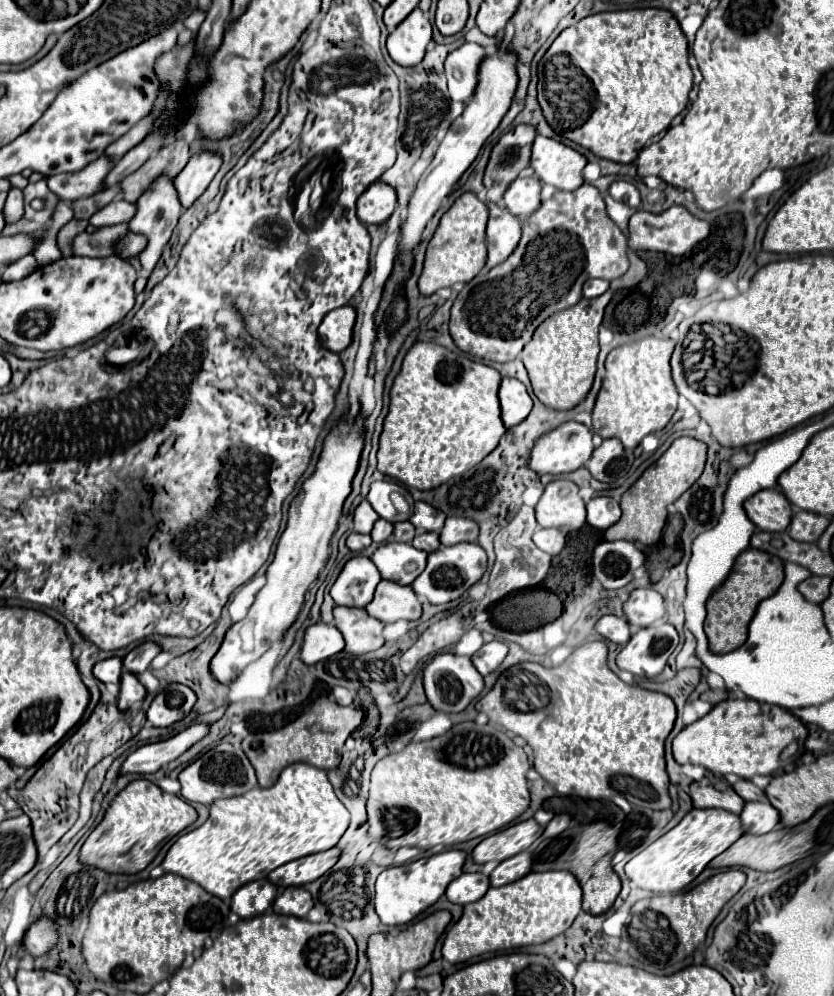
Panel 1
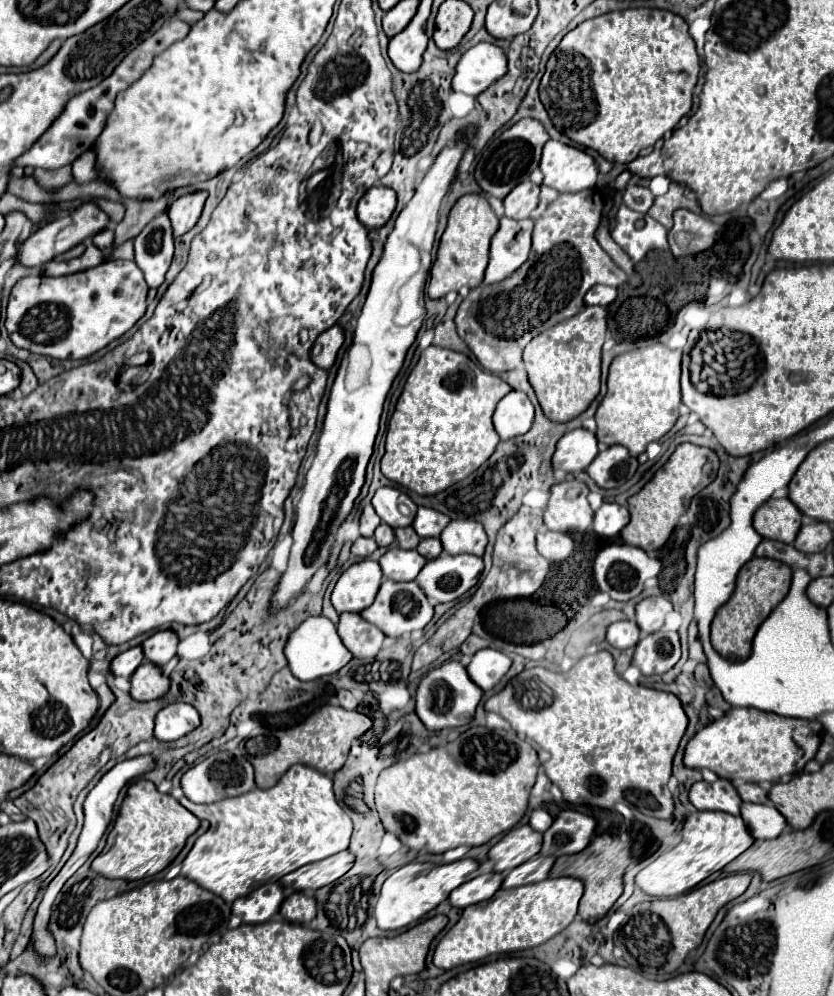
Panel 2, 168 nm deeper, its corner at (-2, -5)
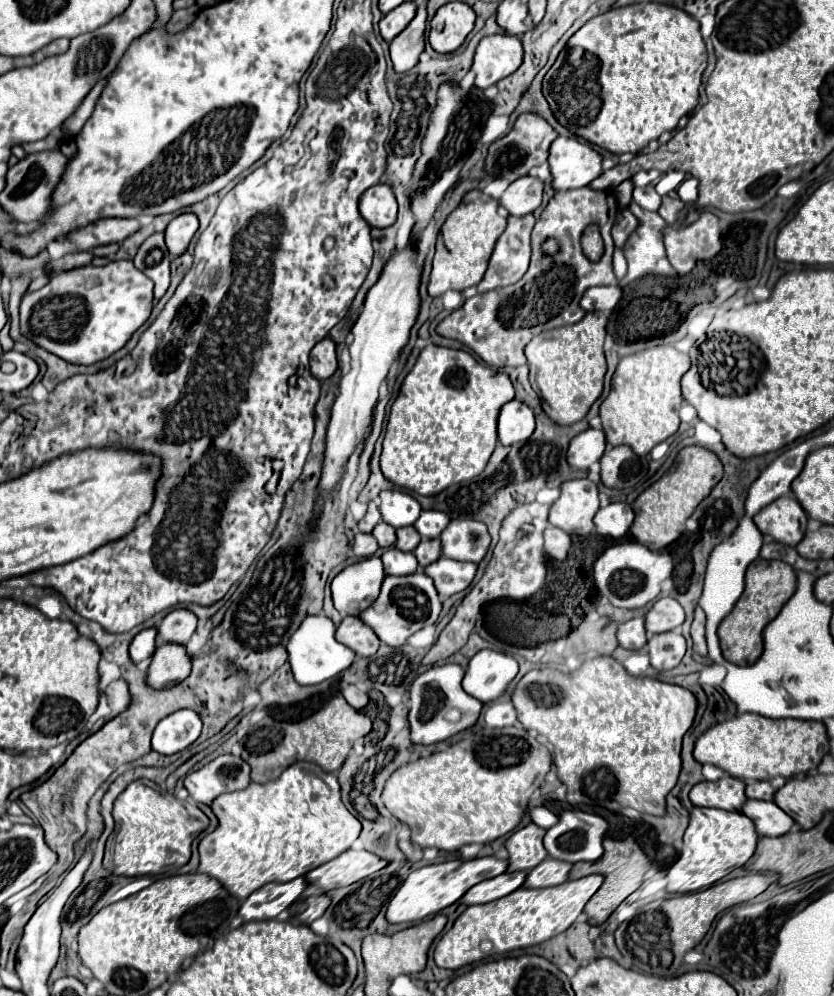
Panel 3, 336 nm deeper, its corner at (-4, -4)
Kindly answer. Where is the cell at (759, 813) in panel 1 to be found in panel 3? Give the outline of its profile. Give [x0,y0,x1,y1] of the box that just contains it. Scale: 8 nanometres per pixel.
[741,800,795,836]

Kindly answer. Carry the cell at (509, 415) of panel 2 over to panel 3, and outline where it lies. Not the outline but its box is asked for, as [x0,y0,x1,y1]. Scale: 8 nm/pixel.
[497,400,535,446]

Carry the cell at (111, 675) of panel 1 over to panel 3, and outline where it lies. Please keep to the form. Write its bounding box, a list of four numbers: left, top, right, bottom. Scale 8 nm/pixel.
[129,628,157,664]

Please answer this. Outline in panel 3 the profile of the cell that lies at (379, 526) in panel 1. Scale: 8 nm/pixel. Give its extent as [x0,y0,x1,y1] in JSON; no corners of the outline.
[373,520,395,548]

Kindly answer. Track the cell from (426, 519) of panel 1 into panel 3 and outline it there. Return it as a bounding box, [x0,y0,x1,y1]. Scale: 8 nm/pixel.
[415,510,449,539]

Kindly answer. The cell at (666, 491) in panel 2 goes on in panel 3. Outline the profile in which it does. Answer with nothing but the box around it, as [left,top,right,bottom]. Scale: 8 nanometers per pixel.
[631,446,723,552]

